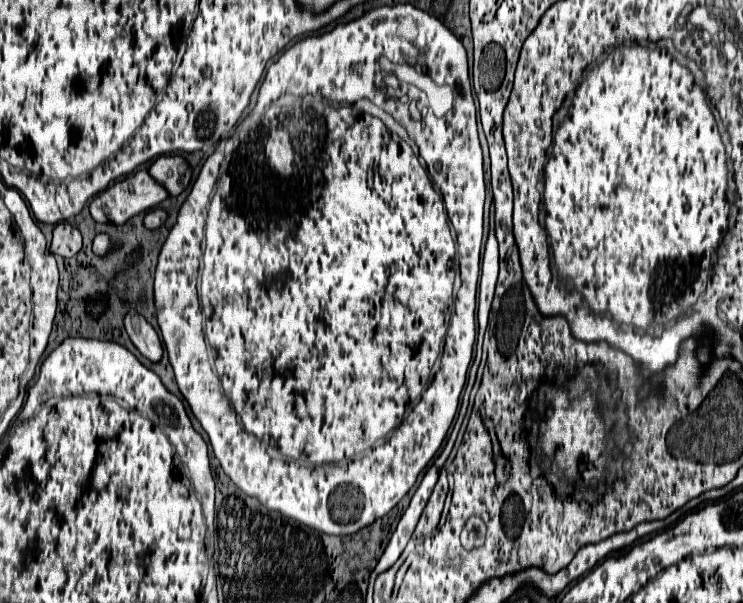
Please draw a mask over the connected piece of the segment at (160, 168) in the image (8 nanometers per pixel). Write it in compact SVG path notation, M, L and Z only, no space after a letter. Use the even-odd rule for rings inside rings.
M160 156L152 162L150 174L160 184L164 184L172 196L178 196L190 184L190 178L192 178L190 168L186 172L180 172L182 164L184 164L182 156Z

